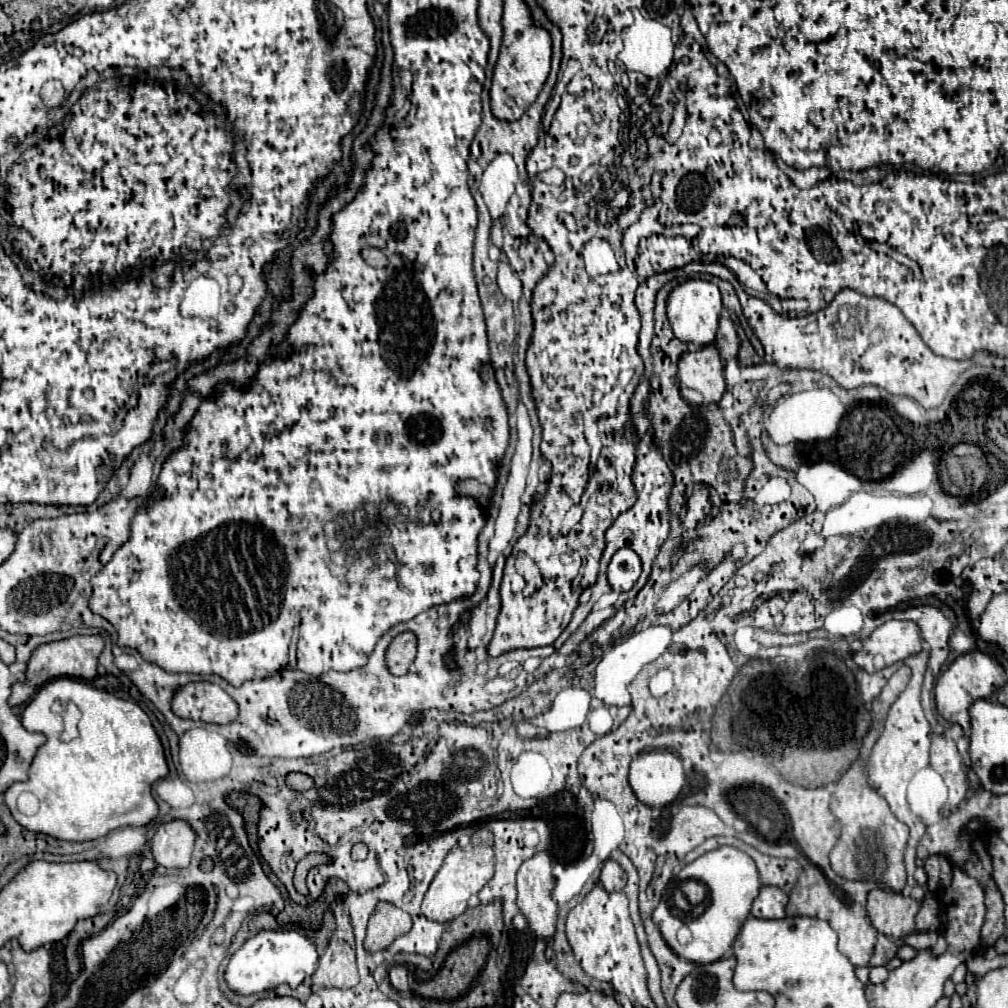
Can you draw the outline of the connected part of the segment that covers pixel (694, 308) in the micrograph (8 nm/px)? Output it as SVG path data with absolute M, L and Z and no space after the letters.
M688 280L680 286L676 286L666 304L668 320L674 330L674 336L680 338L682 342L690 342L694 346L706 346L714 340L716 330L718 330L718 316L722 310L722 298L720 290L716 284L706 282L706 280Z

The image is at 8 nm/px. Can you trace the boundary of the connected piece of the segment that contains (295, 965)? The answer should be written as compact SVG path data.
M260 930L256 936L250 936L230 958L226 980L238 994L258 994L264 990L274 990L280 984L296 988L316 972L318 958L320 954L312 938L298 930Z

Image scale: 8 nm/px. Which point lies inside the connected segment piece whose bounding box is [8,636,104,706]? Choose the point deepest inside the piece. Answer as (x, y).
(77, 657)

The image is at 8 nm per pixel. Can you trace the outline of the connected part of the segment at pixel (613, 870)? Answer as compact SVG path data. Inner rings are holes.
M606 860L600 874L600 884L606 888L606 892L616 892L626 886L626 872L620 868L618 862Z

